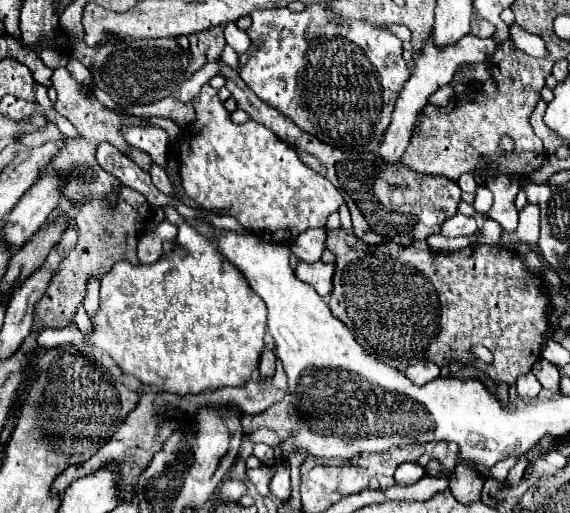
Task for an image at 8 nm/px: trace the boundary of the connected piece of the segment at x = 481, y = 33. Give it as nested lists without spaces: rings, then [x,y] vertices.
[[[475,18],[471,20],[471,32],[479,38],[489,38],[495,34],[495,26],[491,22],[475,22]]]

